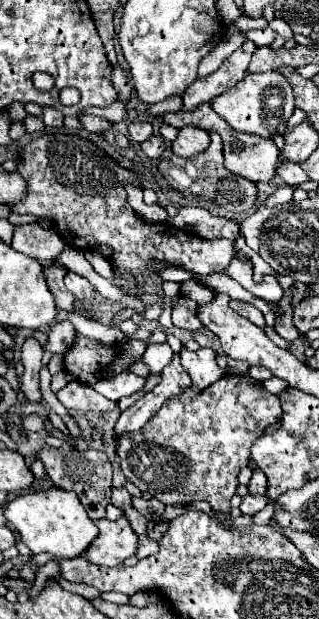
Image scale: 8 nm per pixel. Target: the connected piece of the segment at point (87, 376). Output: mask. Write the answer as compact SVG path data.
M76 337L74 345L64 353L64 369L78 381L92 385L98 381L96 371L112 363L118 347L104 347L96 339Z

